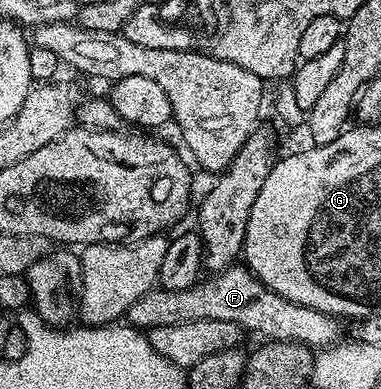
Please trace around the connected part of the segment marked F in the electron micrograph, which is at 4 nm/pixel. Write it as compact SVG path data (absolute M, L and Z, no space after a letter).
M233 265L225 271L217 271L211 277L196 282L192 287L181 291L153 289L146 292L134 305L130 305L126 319L131 326L150 332L158 325L186 325L194 321L234 321L245 333L252 331L264 341L277 343L290 341L301 343L313 349L331 347L341 342L341 320L334 315L327 315L318 309L286 301L280 295L268 290L247 266Z

